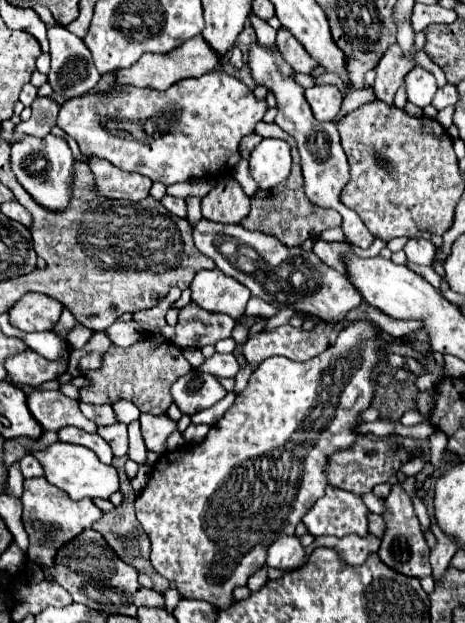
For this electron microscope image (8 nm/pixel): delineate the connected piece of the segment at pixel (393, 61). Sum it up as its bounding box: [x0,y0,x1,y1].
[374,43,414,107]

